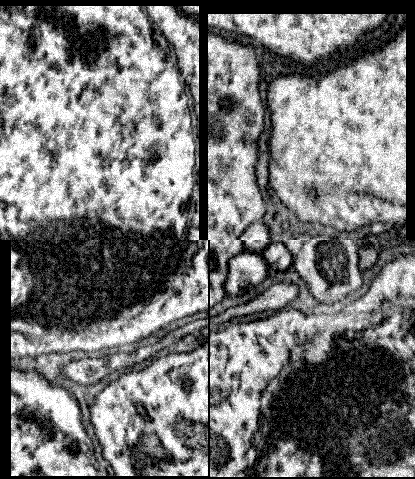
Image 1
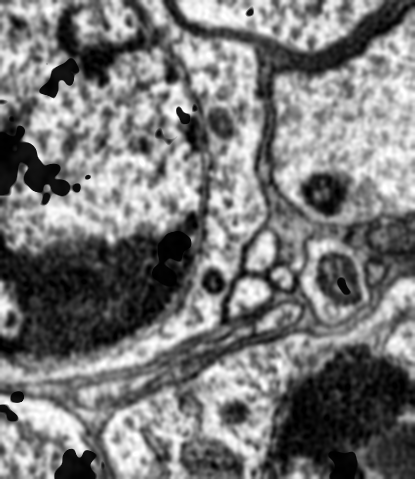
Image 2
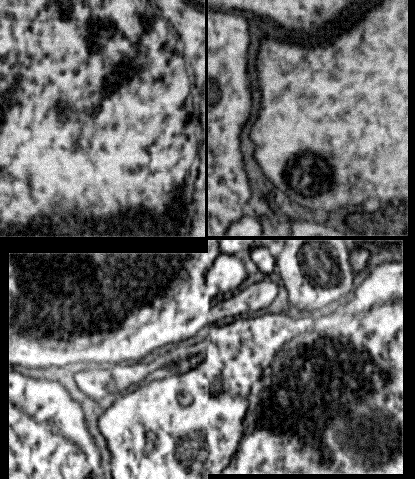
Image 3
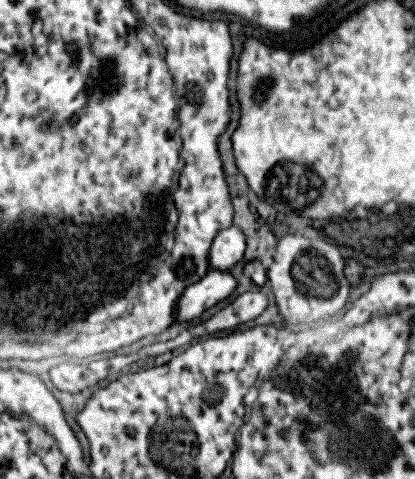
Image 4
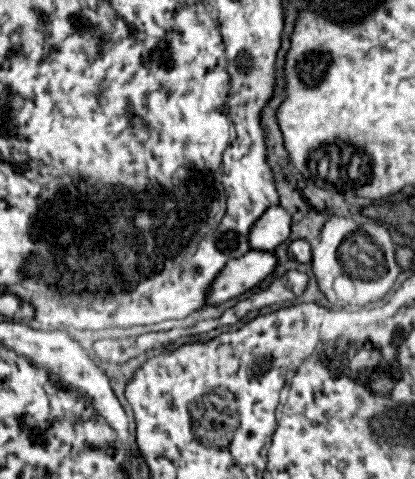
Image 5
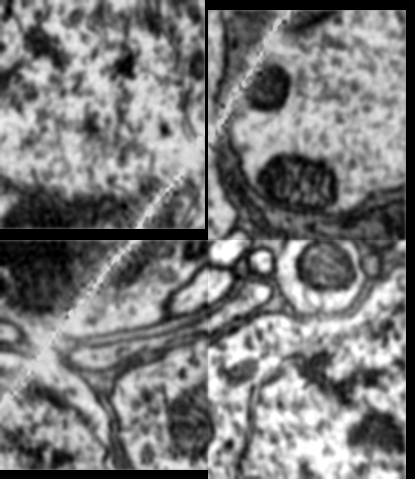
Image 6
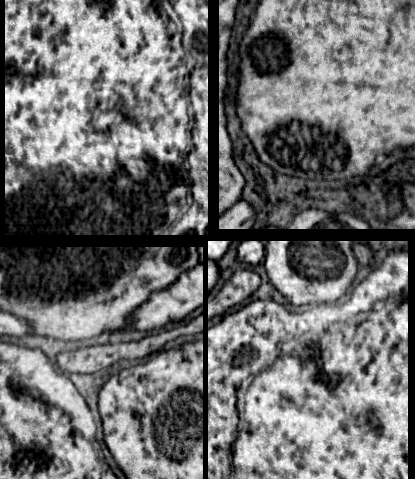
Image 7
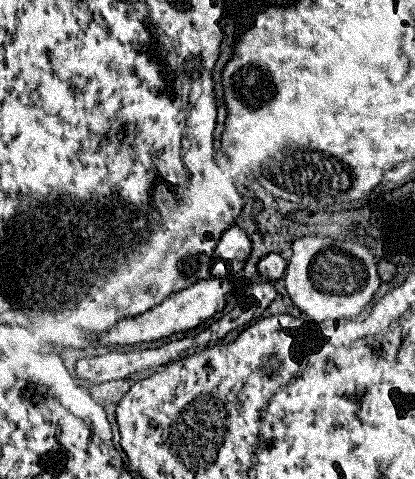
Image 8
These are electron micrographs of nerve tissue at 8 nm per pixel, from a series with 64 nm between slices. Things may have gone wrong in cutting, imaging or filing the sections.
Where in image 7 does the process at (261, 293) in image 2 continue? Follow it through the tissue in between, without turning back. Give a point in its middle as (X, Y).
(194, 290)

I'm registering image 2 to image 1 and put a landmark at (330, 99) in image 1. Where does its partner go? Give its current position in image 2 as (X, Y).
(338, 97)

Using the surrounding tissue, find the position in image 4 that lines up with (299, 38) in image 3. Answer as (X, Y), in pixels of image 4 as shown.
(286, 48)

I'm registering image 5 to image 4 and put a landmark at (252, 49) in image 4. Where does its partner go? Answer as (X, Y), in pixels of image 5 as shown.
(309, 28)

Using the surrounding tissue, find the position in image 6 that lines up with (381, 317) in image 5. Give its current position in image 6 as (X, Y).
(349, 324)

